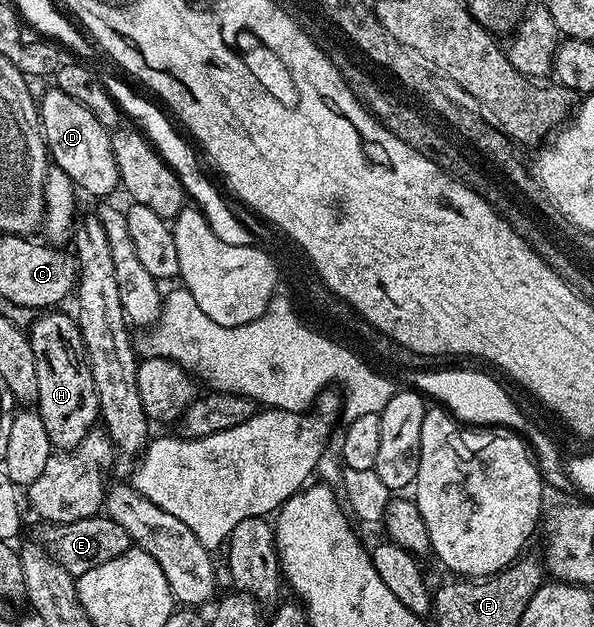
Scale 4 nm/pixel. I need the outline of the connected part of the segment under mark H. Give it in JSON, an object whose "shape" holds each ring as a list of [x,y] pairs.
{"shape":[[[44,311],[31,322],[30,340],[34,351],[34,367],[38,374],[38,395],[34,408],[40,414],[42,427],[50,435],[50,443],[60,451],[78,447],[97,424],[100,415],[98,391],[90,371],[88,352],[75,316],[60,311]]]}

